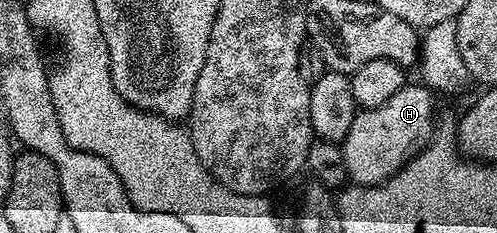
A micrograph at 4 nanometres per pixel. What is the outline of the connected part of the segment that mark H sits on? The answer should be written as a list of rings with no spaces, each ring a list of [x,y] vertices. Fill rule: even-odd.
[[[407,84],[400,88],[400,92],[394,93],[389,100],[384,100],[380,108],[359,109],[352,120],[352,128],[348,128],[348,136],[340,144],[347,179],[355,186],[378,186],[381,182],[387,182],[396,171],[404,168],[404,164],[408,164],[424,147],[430,145],[436,134],[434,101],[436,101],[435,95],[425,86]]]

